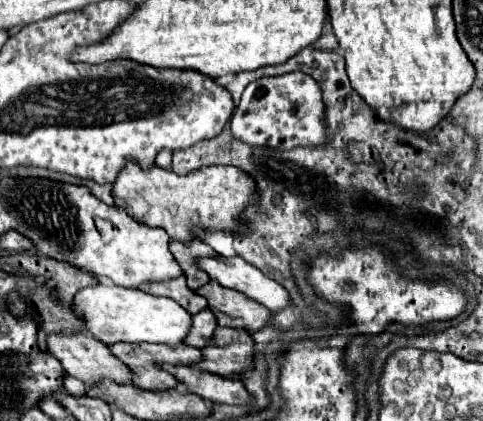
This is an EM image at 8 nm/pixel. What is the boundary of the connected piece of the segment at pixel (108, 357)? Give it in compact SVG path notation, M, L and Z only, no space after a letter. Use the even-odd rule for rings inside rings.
M84 332L74 334L74 336L52 334L52 336L48 336L48 350L62 362L62 368L70 376L82 380L86 386L96 386L104 378L108 378L112 382L118 382L118 384L130 384L130 380L134 376L132 370L128 370L128 366L124 366L124 362L120 362L104 342L92 338L90 334L84 334Z

